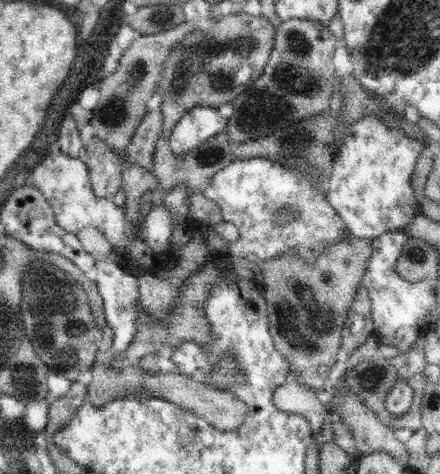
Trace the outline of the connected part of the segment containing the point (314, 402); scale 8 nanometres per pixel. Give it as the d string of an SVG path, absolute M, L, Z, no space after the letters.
M290 372L286 383L274 391L274 405L278 410L306 417L310 421L314 440L322 444L332 441L333 413L320 403L315 390L303 385L296 378L297 375Z

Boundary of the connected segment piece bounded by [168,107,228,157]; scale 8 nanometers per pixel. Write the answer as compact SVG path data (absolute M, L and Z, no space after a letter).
M212 107L191 108L172 129L168 138L170 150L176 157L217 133L224 132L228 120Z

